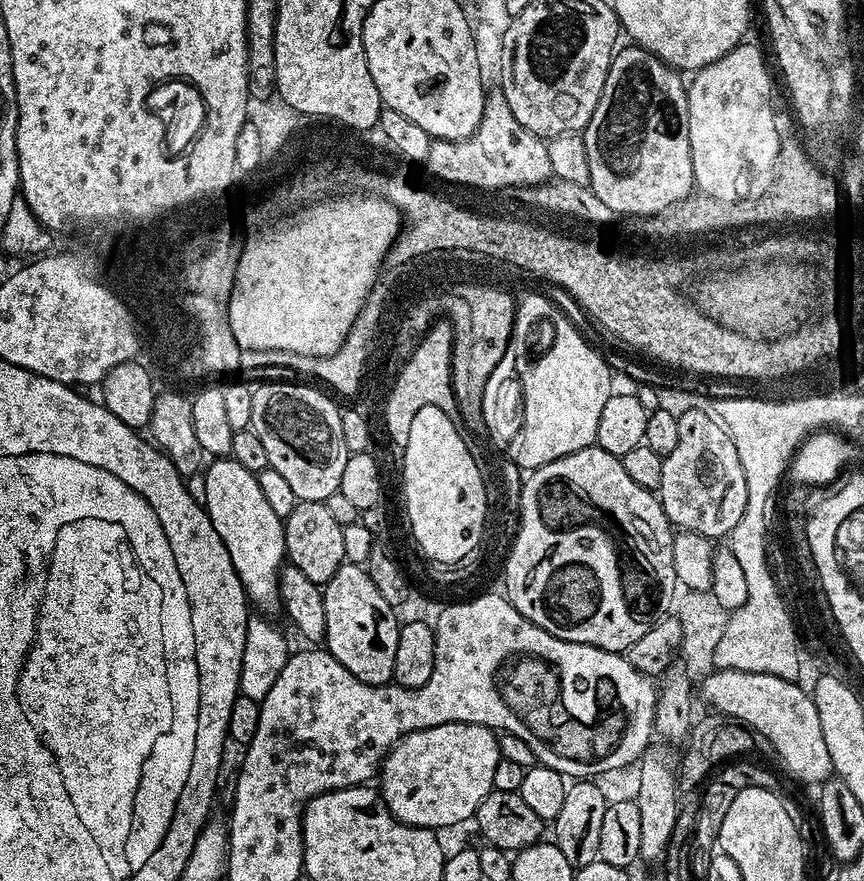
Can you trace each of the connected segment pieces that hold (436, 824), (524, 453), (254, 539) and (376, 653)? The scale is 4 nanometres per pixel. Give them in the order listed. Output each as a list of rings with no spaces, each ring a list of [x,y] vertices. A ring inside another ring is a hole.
[[[443,724],[406,734],[388,749],[378,773],[378,791],[396,819],[419,828],[452,828],[475,817],[479,804],[493,792],[494,770],[501,759],[497,733],[481,724]]]
[[[566,315],[560,320],[556,320],[556,328],[560,328],[560,340],[556,340],[556,348],[552,348],[552,356],[548,356],[548,360],[540,360],[540,364],[536,364],[536,368],[532,368],[532,372],[528,372],[528,380],[524,380],[524,388],[528,388],[528,428],[524,428],[524,448],[520,448],[520,465],[524,470],[540,468],[543,464],[554,462],[558,458],[562,458],[571,452],[577,452],[583,448],[590,448],[595,445],[596,435],[598,434],[598,417],[602,414],[602,406],[606,406],[606,402],[611,398],[614,391],[612,385],[613,369],[610,367],[607,359],[603,360],[582,337],[579,336],[577,325],[572,324]]]
[[[216,458],[207,465],[204,476],[204,500],[202,499],[202,507],[207,512],[210,522],[214,522],[214,530],[218,530],[218,538],[222,538],[222,542],[226,546],[226,550],[230,553],[230,562],[234,562],[234,570],[238,574],[238,578],[242,582],[244,592],[248,596],[249,605],[255,608],[257,613],[263,614],[265,617],[275,617],[275,612],[281,611],[281,599],[280,599],[280,573],[281,569],[286,564],[286,553],[284,550],[284,521],[278,515],[274,514],[274,510],[266,502],[266,497],[262,495],[262,486],[258,486],[258,475],[255,472],[246,470],[246,466],[238,466],[238,462],[231,458]]]
[[[344,563],[338,574],[334,574],[334,578],[330,578],[330,582],[323,585],[322,591],[326,614],[323,643],[328,653],[338,658],[338,662],[342,662],[342,666],[346,666],[346,670],[350,670],[354,678],[370,686],[383,686],[389,683],[394,674],[394,653],[398,651],[398,634],[401,626],[401,621],[396,620],[397,609],[392,608],[390,602],[382,598],[382,594],[378,594],[378,589],[374,587],[374,582],[370,582],[367,571],[358,564]]]

